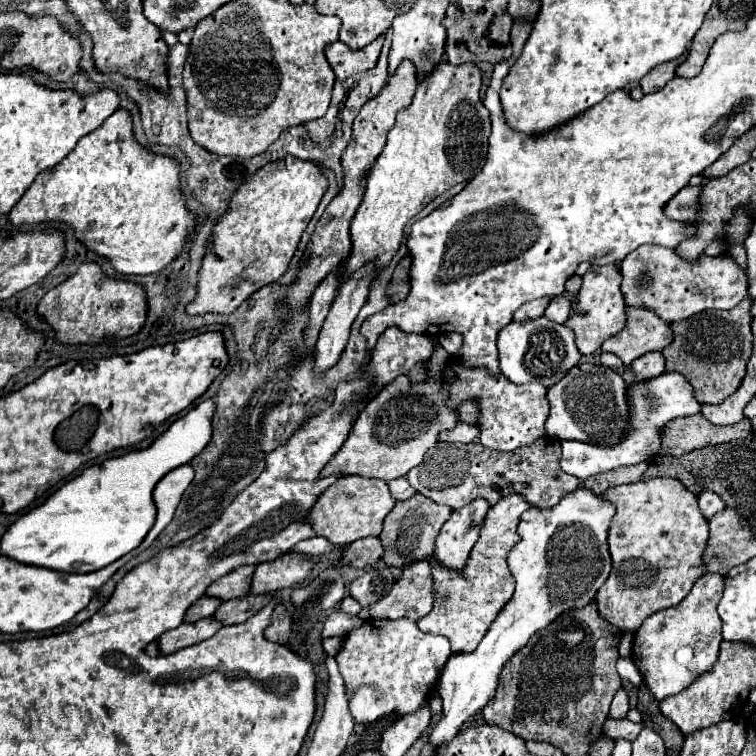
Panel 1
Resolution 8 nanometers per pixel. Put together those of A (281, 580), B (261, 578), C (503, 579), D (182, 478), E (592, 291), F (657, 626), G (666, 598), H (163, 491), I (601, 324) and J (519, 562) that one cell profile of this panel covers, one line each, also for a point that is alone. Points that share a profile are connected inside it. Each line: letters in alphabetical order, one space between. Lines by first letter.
A B
C
D H
E I
F
G
J

